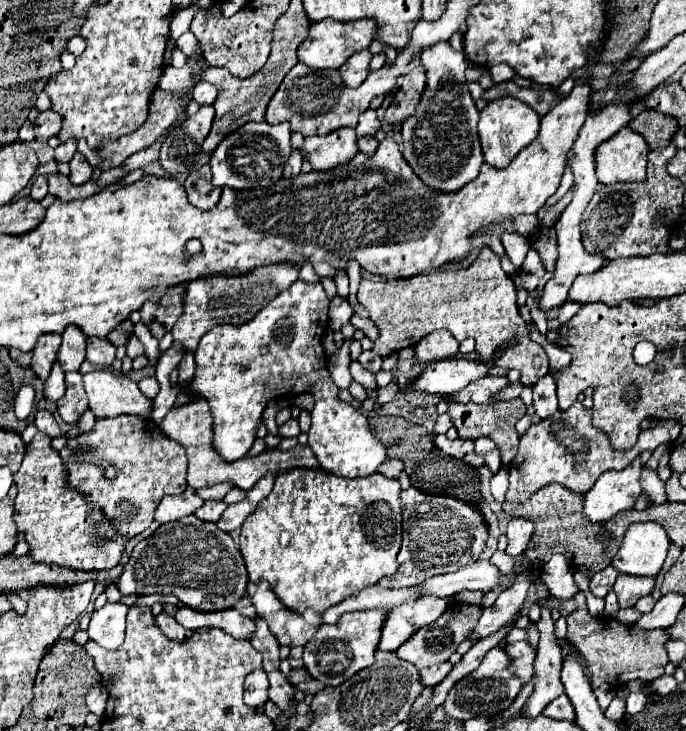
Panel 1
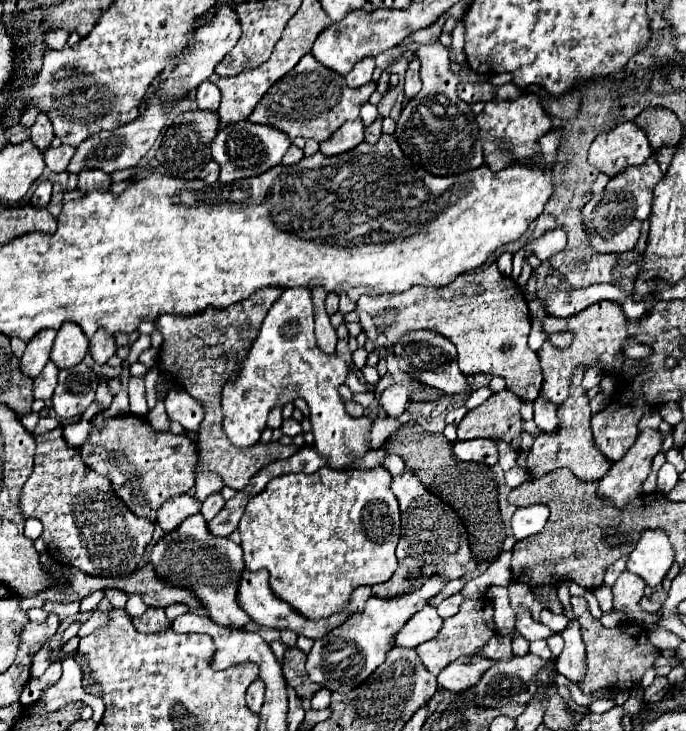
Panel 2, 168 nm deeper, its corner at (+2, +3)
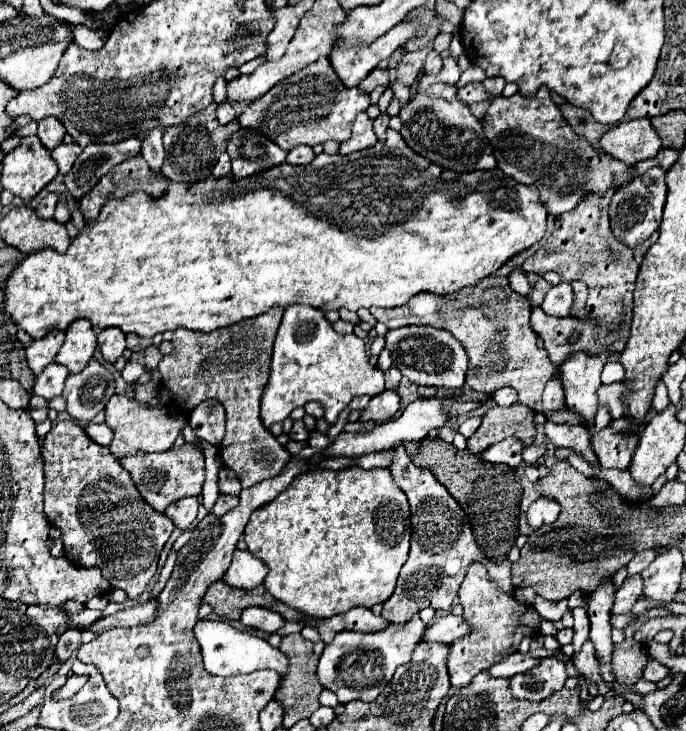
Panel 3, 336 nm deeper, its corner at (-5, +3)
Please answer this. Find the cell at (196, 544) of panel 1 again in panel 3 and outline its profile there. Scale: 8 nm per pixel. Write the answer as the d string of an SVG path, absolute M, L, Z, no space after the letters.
M250 606L244 608L240 614L240 624L244 624L246 628L254 628L254 630L262 630L262 632L276 632L282 624L284 618L268 608L260 608L260 606Z

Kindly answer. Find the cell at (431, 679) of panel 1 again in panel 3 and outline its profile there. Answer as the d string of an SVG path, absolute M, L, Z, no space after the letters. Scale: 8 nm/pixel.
M514 652L506 658L502 658L500 662L494 662L490 668L486 668L486 672L490 676L504 676L504 678L510 678L514 674L520 674L520 672L526 672L528 668L532 668L534 664L538 664L538 658L532 658L530 654L520 654L520 652Z

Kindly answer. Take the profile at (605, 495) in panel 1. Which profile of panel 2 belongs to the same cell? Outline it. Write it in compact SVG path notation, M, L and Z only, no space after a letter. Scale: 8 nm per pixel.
M641 430L627 456L611 464L609 472L599 480L597 494L611 502L615 508L621 508L635 500L641 494L641 486L651 472L653 458L661 452L661 444L663 436L659 430Z

